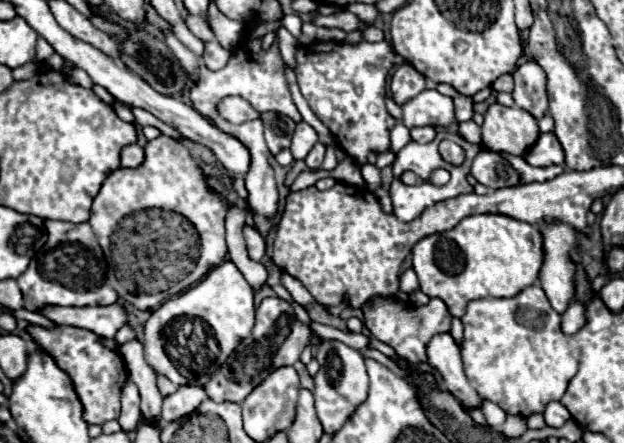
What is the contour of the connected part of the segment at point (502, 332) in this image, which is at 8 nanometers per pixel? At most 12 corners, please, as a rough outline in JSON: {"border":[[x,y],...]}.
{"border":[[540,286],[468,302],[460,354],[506,414],[578,370]]}

